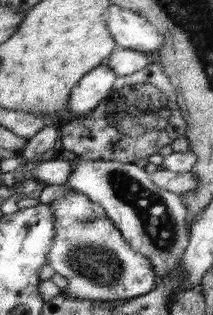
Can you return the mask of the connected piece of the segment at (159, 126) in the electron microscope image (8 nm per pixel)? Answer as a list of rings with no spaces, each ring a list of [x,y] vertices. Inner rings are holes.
[[[154,63],[145,66],[145,69],[137,73],[117,77],[110,94],[95,110],[83,117],[71,119],[65,125],[59,125],[59,129],[63,155],[93,160],[113,159],[122,163],[135,164],[139,158],[149,158],[152,154],[159,153],[160,148],[171,144],[176,138],[185,136],[187,122],[177,105],[176,88],[165,75],[161,64]]]

